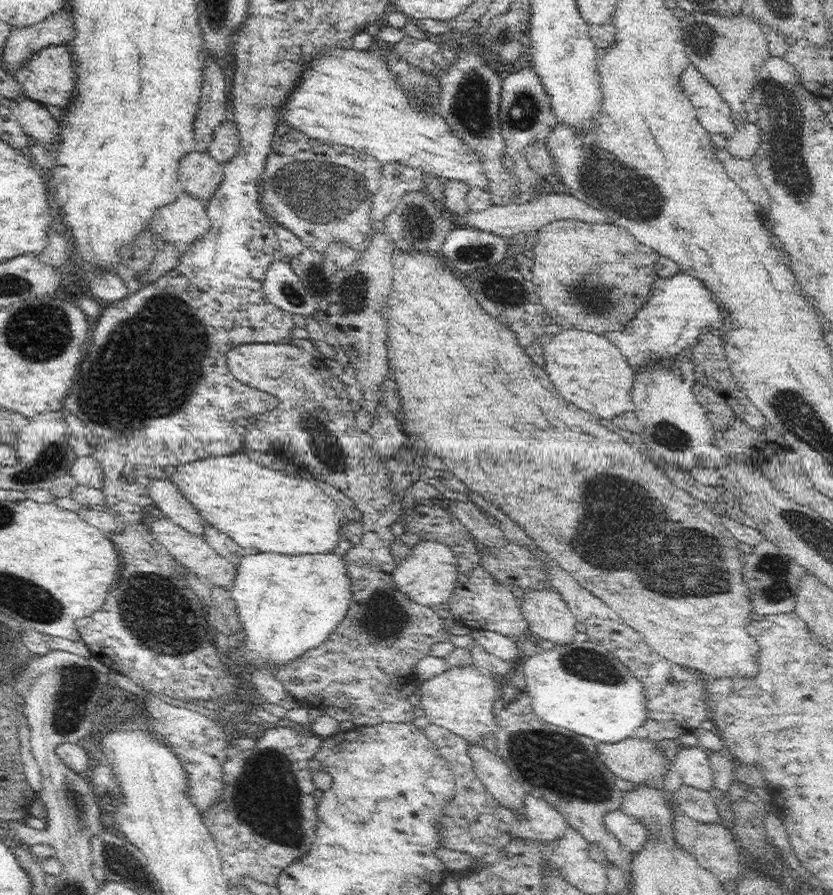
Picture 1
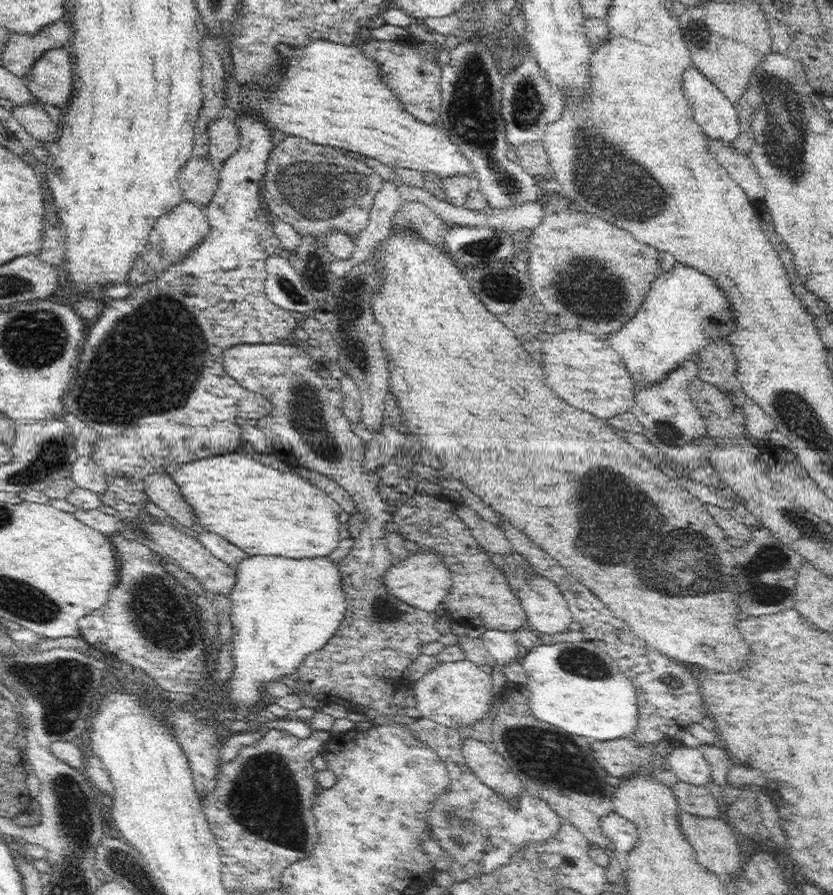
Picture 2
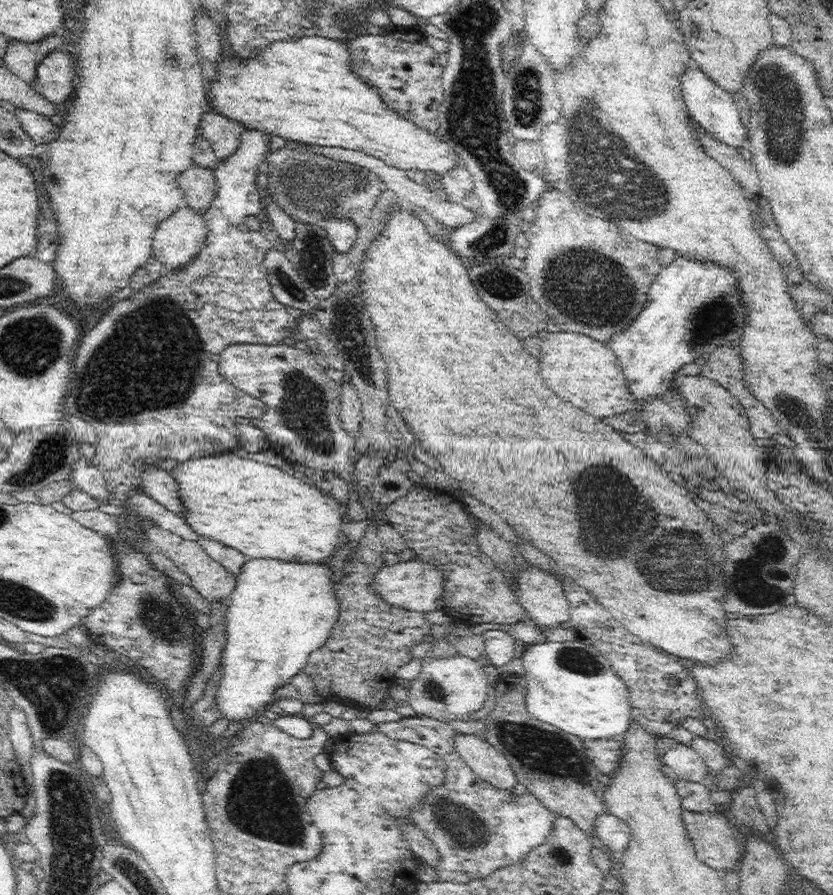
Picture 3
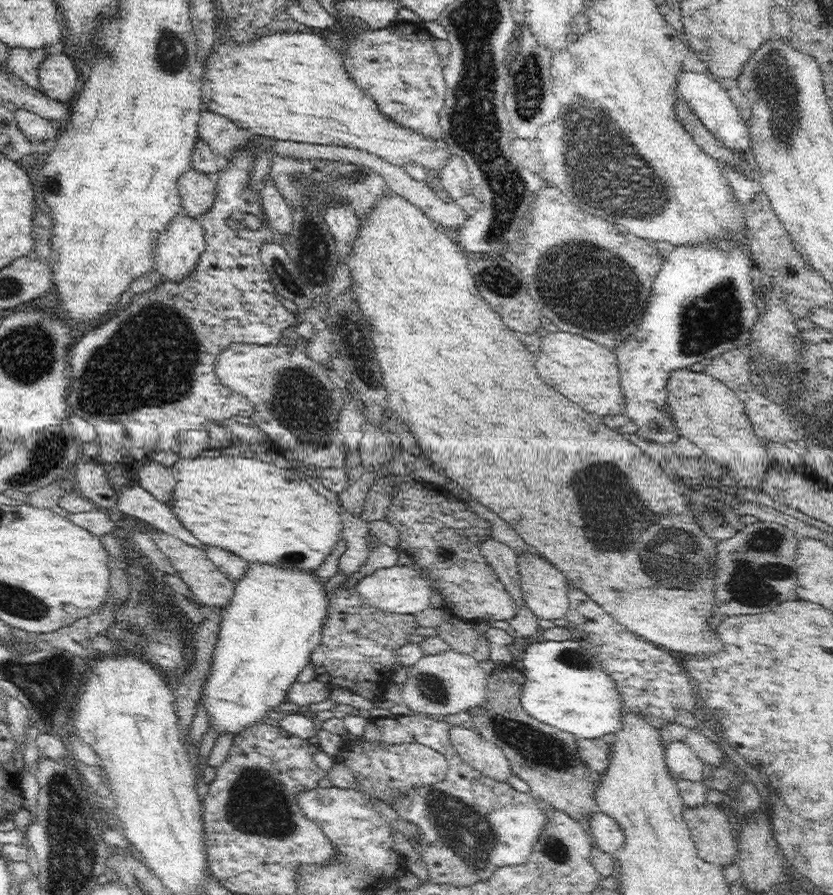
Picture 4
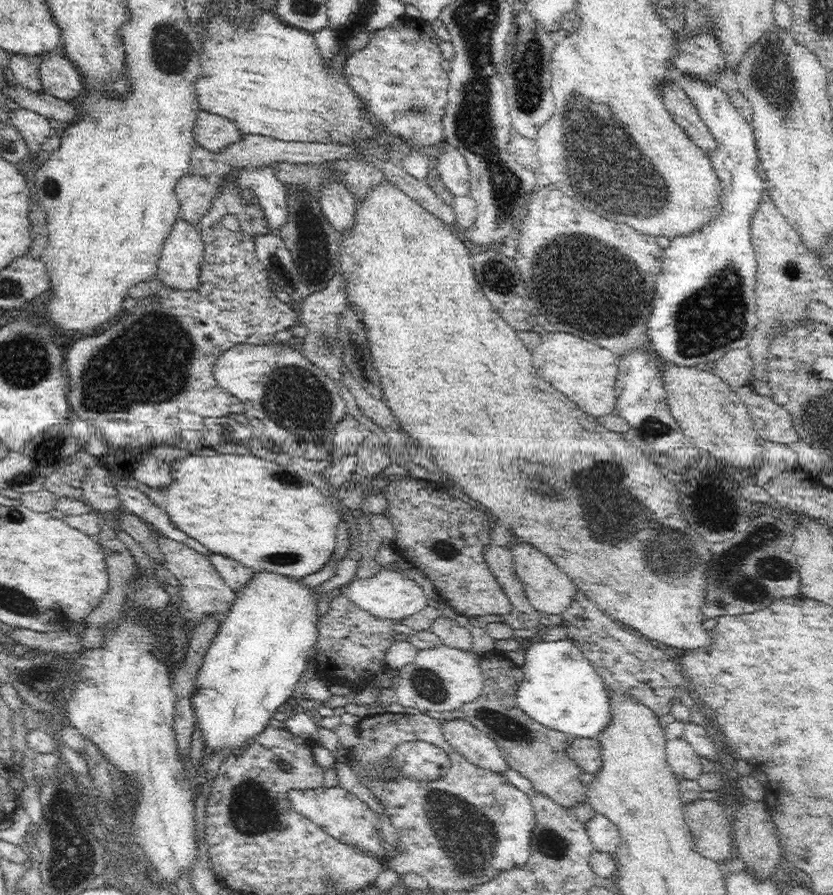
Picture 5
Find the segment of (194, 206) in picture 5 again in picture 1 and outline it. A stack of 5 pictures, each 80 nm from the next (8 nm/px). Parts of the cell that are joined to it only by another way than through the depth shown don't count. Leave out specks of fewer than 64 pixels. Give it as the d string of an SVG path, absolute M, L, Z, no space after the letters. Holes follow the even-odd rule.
M195 149L179 160L179 182L207 203L222 182L224 167L208 151Z

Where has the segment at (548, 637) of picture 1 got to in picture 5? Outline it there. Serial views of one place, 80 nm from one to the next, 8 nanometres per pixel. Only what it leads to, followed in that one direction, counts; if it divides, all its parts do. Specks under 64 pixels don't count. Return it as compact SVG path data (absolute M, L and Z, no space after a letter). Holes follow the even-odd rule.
M514 542L510 546L514 555L515 567L523 584L528 603L542 616L561 614L570 606L572 594L577 592L576 586L567 574L564 574L544 553L528 543Z

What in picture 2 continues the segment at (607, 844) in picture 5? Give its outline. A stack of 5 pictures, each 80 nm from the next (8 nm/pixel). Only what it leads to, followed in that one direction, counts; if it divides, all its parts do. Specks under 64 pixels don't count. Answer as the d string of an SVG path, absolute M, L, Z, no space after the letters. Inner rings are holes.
M615 810L601 818L601 826L604 833L610 837L610 841L614 843L614 851L620 856L632 852L640 842L640 831L636 824Z

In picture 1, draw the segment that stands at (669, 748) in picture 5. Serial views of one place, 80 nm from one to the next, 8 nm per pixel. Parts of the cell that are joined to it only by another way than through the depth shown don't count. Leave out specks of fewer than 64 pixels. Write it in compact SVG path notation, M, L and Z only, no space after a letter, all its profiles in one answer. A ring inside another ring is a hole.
M700 746L685 747L675 756L672 768L684 785L708 792L714 787L713 768L709 755Z

